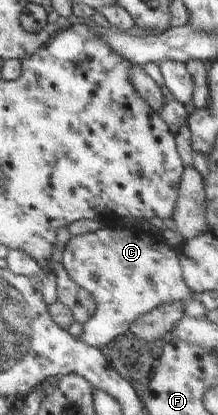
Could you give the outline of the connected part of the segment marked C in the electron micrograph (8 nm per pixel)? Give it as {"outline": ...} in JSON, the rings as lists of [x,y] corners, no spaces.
{"outline":[[[117,224],[115,227],[105,227],[95,232],[73,236],[65,243],[61,264],[65,272],[69,274],[69,278],[90,292],[95,299],[96,313],[82,324],[83,333],[77,340],[98,349],[107,346],[109,342],[117,340],[120,336],[125,336],[132,322],[157,306],[173,304],[173,302],[186,306],[195,297],[195,292],[183,280],[178,250],[173,250],[169,245],[153,240],[151,233],[138,226],[133,228]]]}

